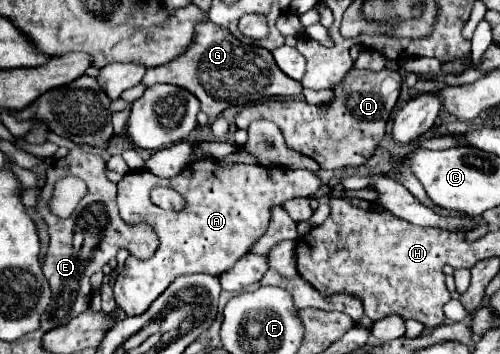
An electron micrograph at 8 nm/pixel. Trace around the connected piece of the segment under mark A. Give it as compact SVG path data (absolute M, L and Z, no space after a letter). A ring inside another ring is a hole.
M203 157L187 165L175 177L157 177L147 169L129 171L117 183L117 205L121 219L129 225L147 223L159 237L159 247L149 259L127 257L121 275L115 279L113 295L117 305L131 317L141 315L181 275L229 271L265 235L271 209L285 201L313 195L321 179L313 171L295 171L271 165L221 165L215 157ZM169 187L185 199L181 211L161 209L151 201L151 189Z

